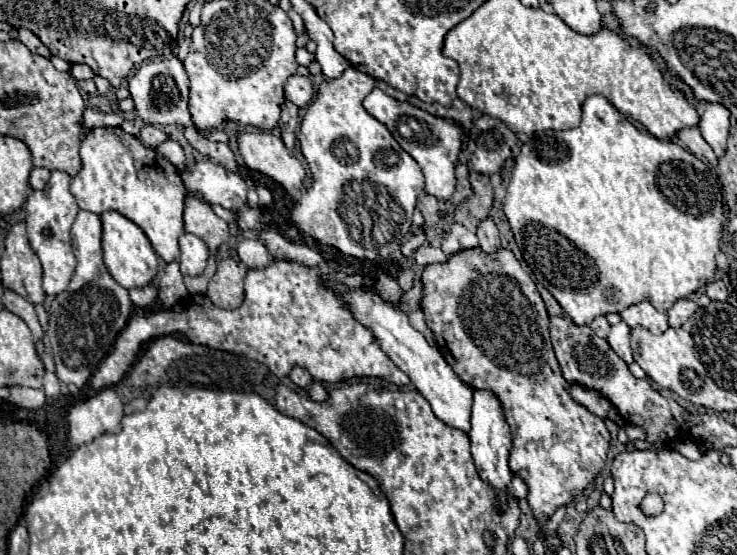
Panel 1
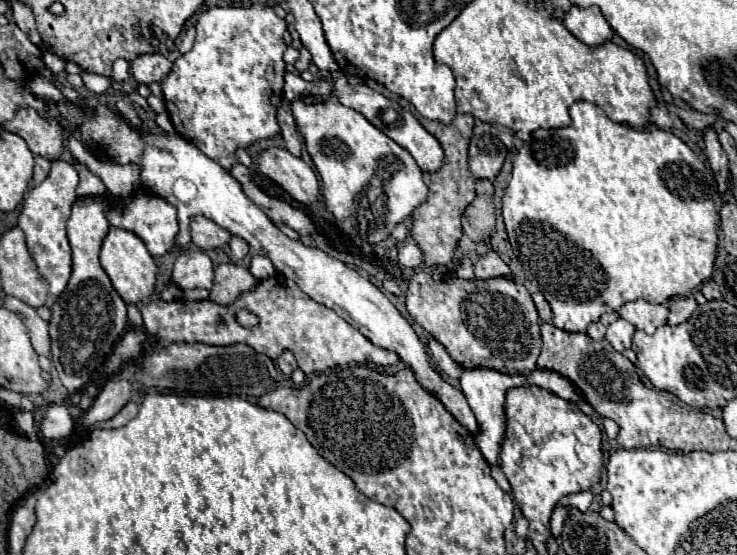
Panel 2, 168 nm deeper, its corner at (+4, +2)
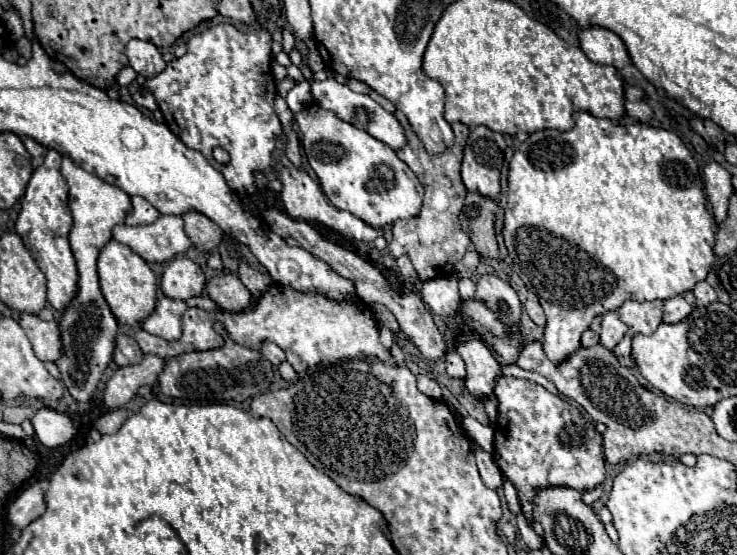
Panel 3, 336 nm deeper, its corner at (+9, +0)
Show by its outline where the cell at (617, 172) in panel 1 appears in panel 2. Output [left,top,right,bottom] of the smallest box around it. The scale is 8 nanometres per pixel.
[502,100,718,332]

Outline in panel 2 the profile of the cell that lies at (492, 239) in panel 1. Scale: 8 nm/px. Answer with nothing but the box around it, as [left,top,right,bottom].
[474,238,510,278]

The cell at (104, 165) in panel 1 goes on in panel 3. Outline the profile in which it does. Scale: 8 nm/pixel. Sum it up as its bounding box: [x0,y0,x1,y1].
[113,216,191,262]

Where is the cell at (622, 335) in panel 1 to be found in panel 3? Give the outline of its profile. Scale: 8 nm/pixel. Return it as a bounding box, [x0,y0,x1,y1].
[601,312,629,350]

